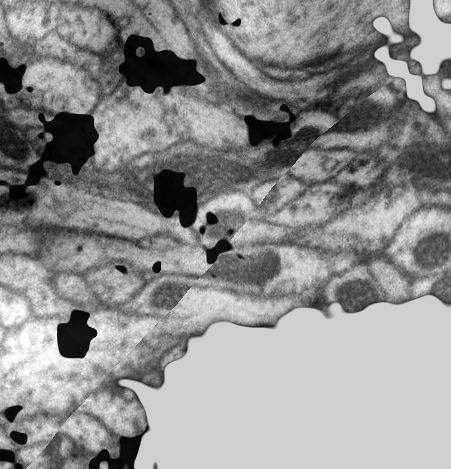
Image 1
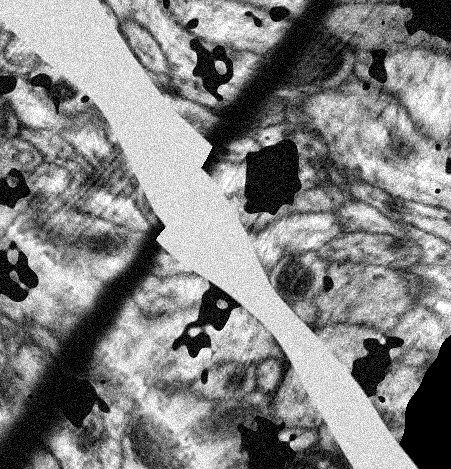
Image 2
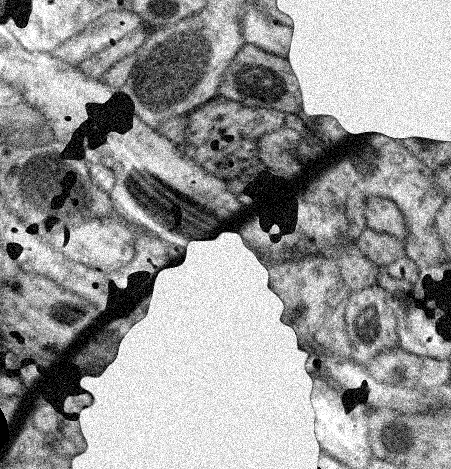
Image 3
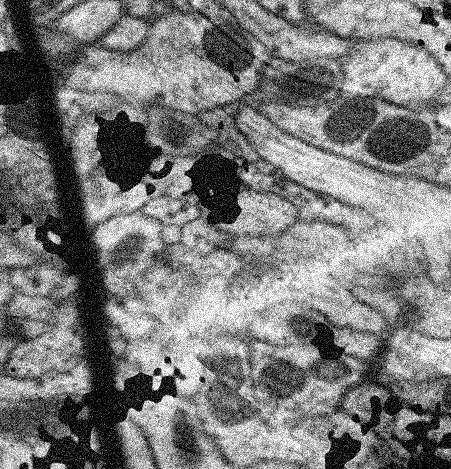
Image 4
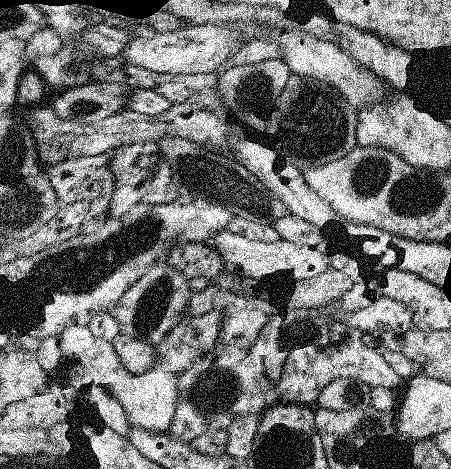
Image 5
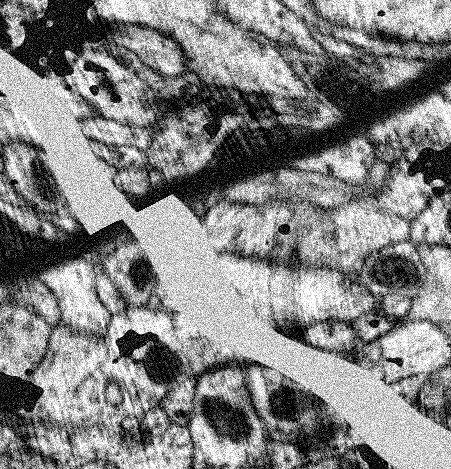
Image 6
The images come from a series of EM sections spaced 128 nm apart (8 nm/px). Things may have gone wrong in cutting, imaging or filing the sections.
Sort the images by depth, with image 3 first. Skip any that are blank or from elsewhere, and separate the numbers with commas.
3, 4, 5, 2, 6, 1

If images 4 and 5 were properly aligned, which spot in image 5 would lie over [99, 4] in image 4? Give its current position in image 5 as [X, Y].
[122, 86]

